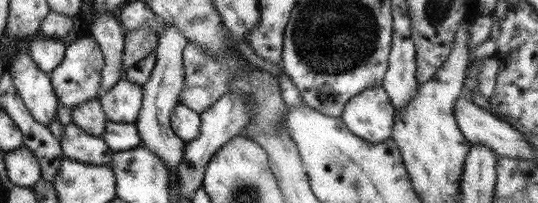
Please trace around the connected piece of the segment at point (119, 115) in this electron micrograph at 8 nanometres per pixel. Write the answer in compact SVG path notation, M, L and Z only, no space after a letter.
M123 75L97 101L106 120L134 124L141 110L142 87Z

